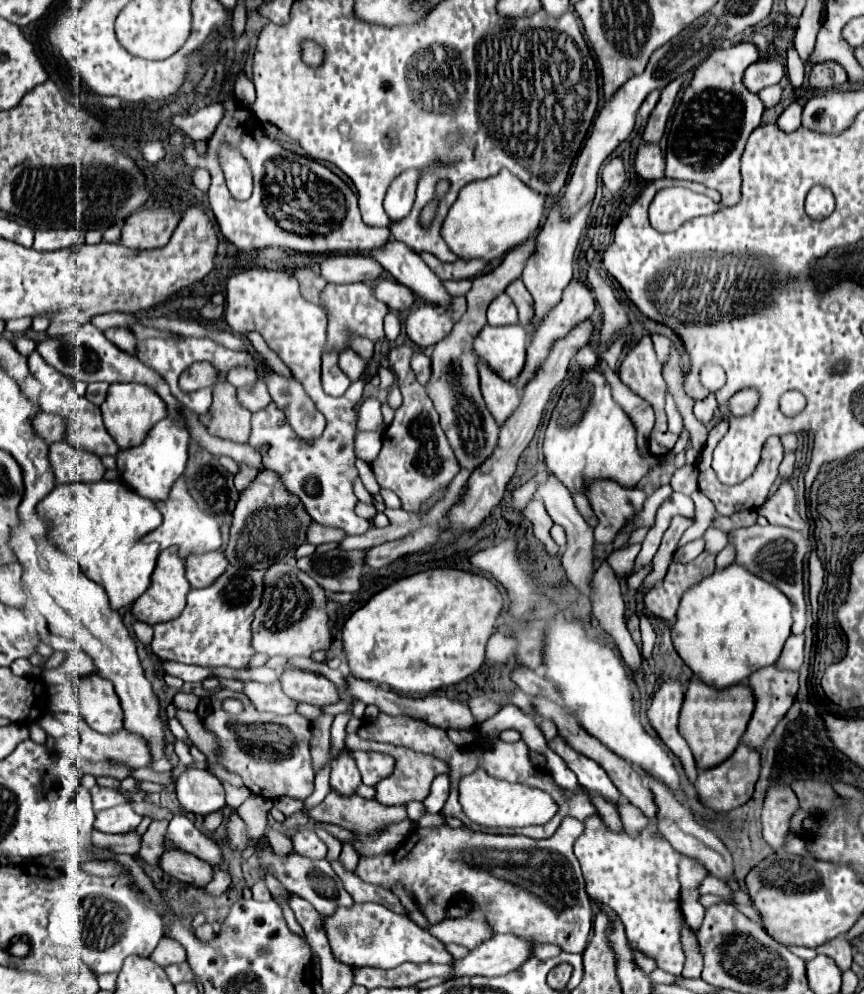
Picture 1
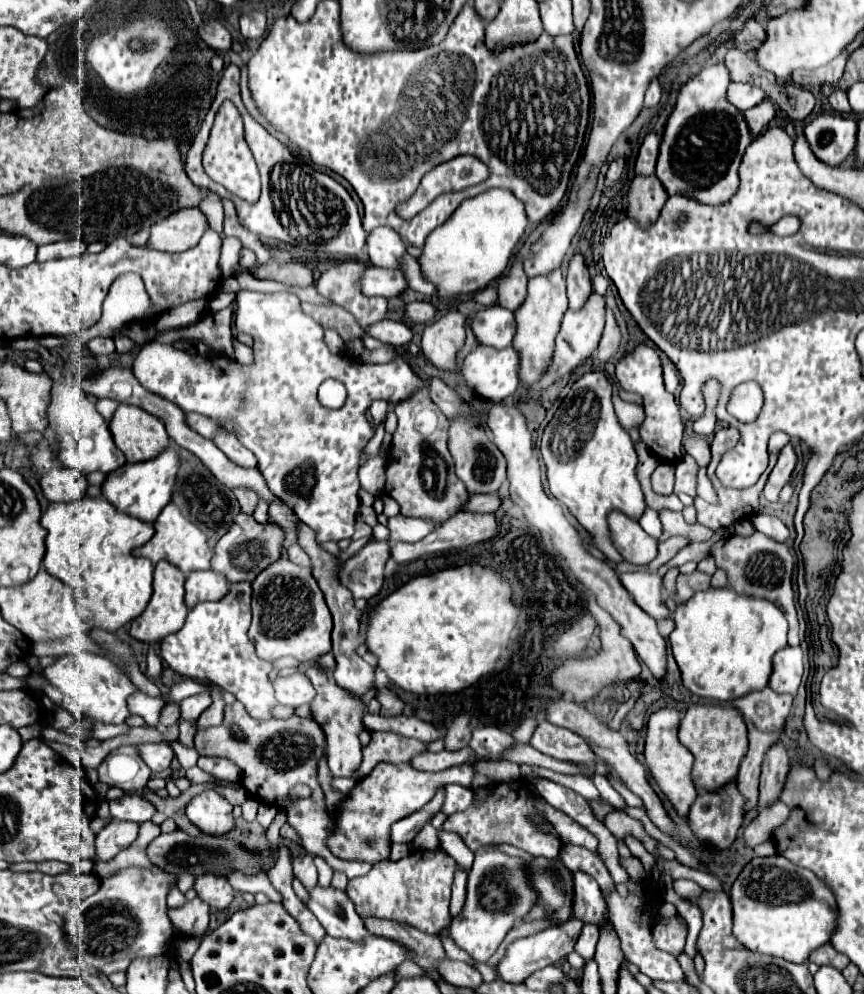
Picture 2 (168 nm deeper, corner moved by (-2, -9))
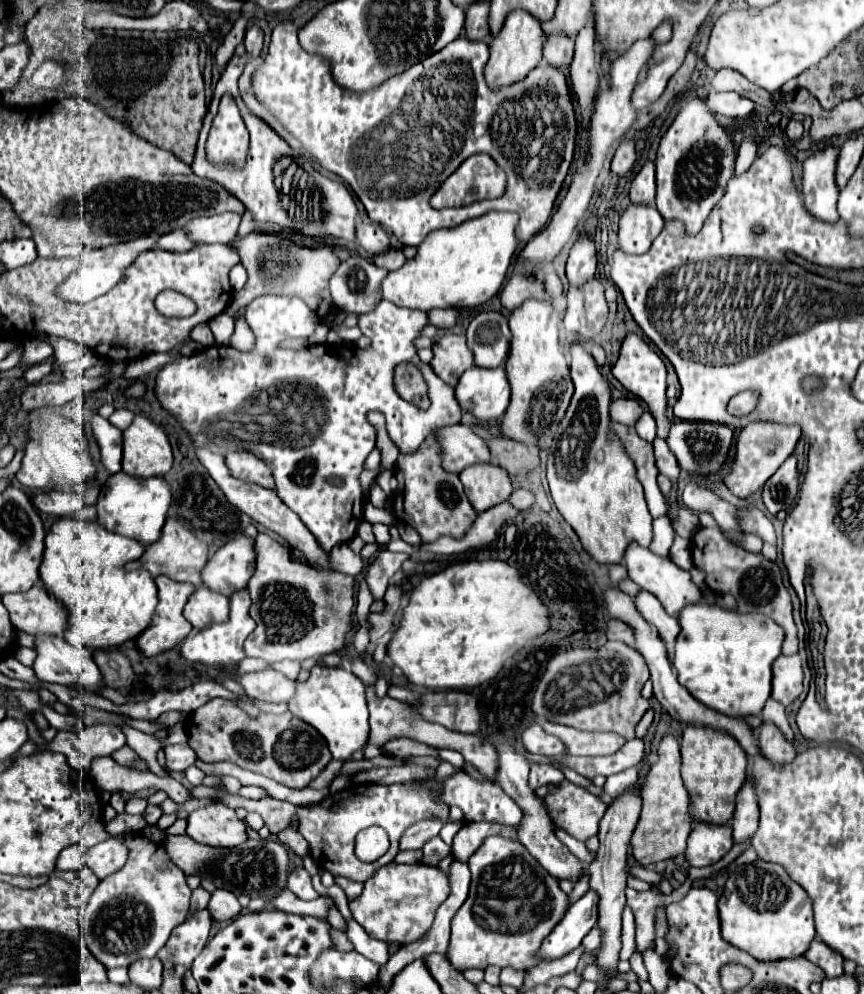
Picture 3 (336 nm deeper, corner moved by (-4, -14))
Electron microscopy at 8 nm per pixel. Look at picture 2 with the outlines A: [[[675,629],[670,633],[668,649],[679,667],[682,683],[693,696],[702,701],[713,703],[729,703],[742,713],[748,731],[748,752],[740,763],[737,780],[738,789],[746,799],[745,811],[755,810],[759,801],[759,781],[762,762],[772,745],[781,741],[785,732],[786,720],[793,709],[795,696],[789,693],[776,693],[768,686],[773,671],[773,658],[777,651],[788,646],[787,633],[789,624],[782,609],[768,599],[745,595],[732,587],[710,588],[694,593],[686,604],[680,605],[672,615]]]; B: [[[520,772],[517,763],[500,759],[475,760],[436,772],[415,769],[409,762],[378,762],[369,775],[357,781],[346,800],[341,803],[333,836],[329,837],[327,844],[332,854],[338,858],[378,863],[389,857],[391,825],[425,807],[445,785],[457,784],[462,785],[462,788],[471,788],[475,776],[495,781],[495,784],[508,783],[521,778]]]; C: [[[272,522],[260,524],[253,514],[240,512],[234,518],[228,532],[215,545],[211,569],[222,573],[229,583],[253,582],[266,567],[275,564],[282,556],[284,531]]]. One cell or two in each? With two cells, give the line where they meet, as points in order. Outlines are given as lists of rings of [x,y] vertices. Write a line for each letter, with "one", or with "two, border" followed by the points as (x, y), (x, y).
A: two, border (767, 686), (755, 689), (738, 698), (733, 698), (729, 703)
B: one
C: one

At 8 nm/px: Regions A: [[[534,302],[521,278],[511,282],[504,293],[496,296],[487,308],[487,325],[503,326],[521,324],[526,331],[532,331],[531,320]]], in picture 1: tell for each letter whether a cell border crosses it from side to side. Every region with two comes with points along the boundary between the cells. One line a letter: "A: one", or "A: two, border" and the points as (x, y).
A: two, border (504, 293), (515, 305), (519, 323)

